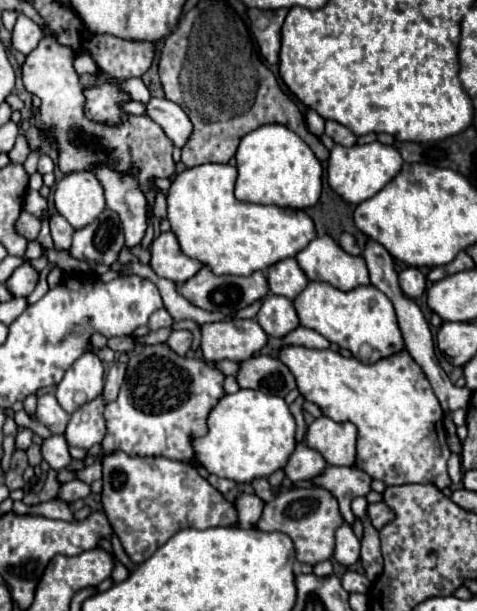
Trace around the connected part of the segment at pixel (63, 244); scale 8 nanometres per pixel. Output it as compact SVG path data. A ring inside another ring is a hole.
M55 213L49 217L49 227L51 227L51 237L55 241L55 249L69 249L73 227L67 223L67 219Z

